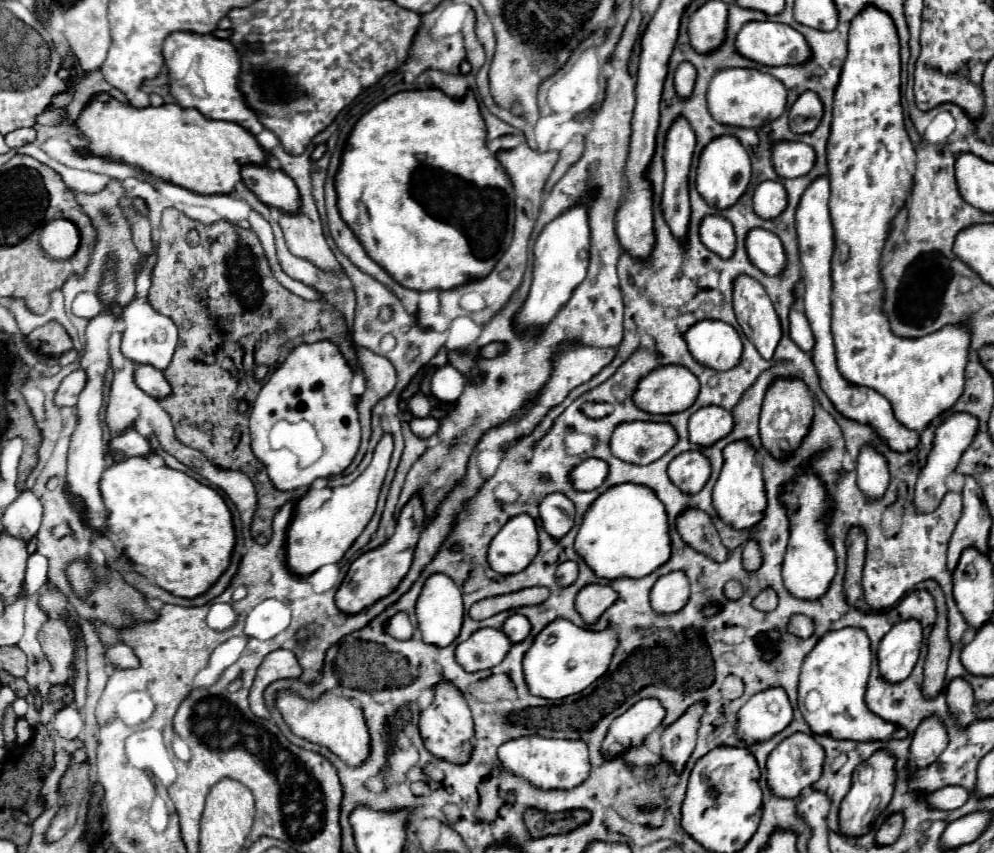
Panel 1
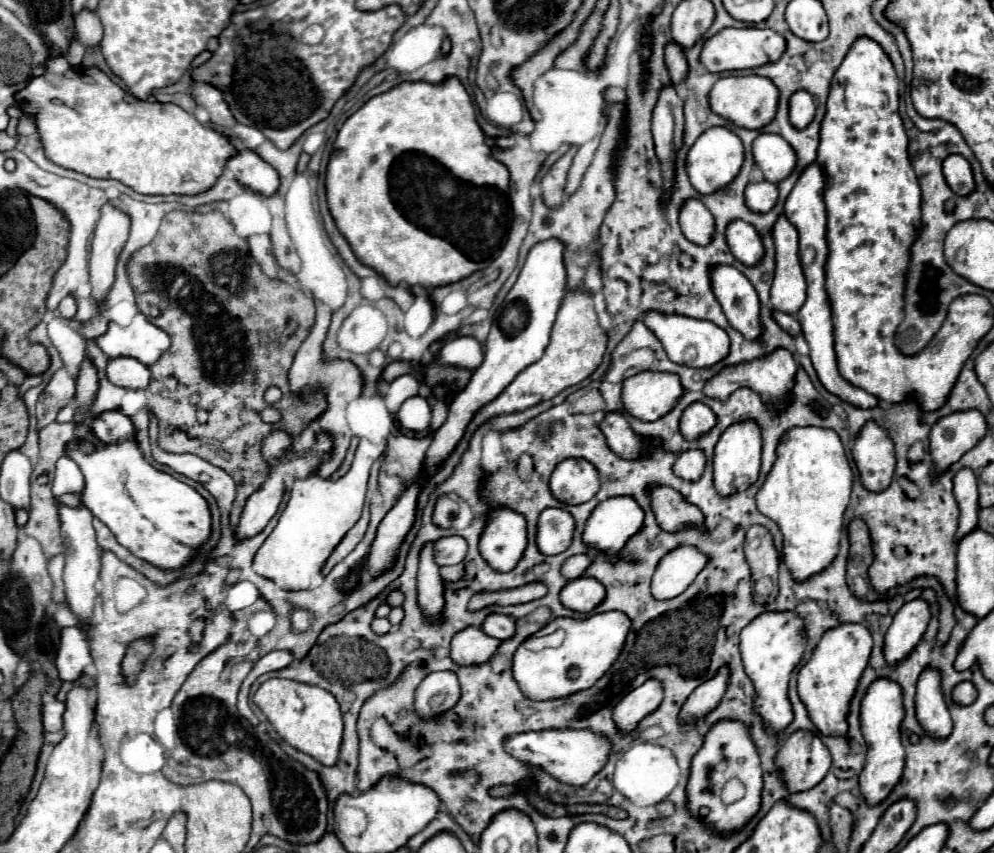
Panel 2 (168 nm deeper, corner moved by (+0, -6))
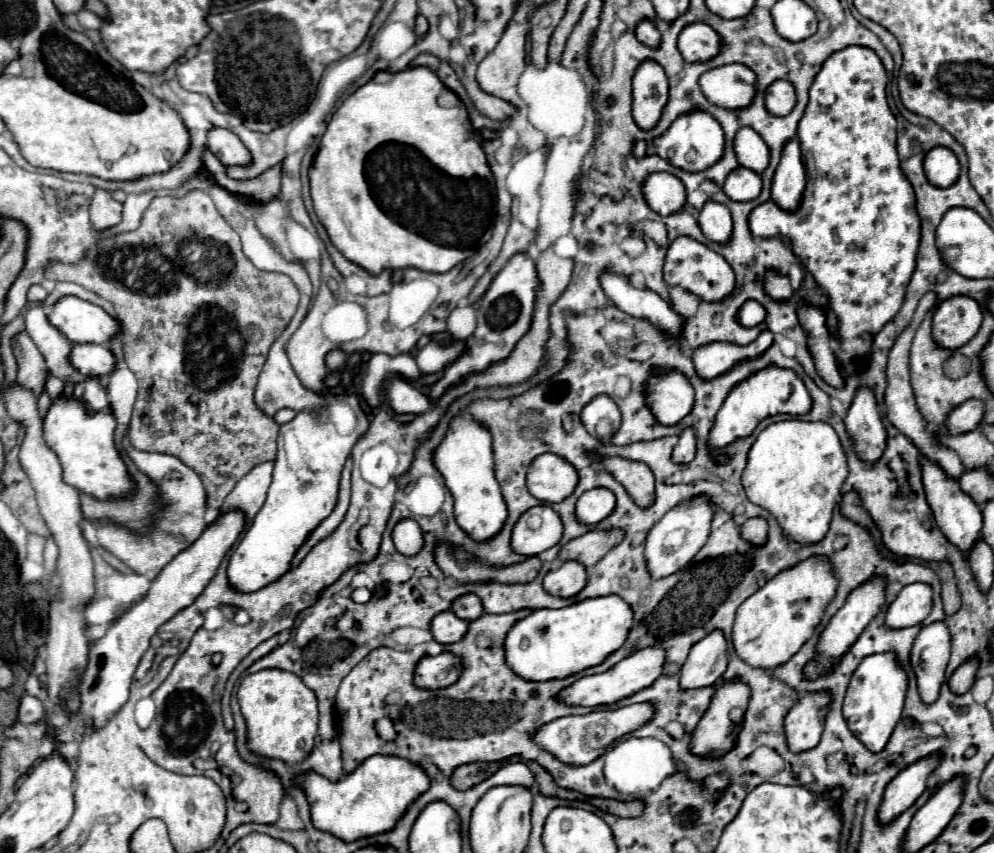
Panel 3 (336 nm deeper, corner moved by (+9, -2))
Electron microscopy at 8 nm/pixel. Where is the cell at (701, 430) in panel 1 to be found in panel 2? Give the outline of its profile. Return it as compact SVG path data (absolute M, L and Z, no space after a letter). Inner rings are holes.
M693 403L685 409L681 417L681 435L687 441L697 441L701 435L709 433L717 425L717 415L701 403Z

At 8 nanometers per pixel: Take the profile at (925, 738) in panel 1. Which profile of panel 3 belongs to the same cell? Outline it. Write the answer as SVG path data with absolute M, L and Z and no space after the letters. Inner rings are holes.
M936 621L920 629L912 647L912 667L918 677L922 701L932 703L944 683L944 671L950 659L950 631L946 621Z

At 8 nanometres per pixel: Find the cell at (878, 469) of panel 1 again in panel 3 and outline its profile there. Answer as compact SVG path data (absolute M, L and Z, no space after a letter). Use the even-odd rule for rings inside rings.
M858 387L854 393L854 401L844 417L846 429L854 439L854 451L864 461L876 461L884 451L884 425L880 419L878 403L874 391L868 387Z

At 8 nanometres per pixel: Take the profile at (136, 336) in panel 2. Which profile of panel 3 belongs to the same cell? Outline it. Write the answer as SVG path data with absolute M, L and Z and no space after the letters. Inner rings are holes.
M74 295L56 301L48 321L72 343L106 343L120 333L118 319L110 317L102 307Z

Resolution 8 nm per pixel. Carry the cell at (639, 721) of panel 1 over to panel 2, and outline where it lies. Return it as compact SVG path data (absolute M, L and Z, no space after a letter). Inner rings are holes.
M647 681L645 685L627 693L613 711L613 721L623 735L629 735L639 727L639 723L657 711L663 701L663 689L659 681Z

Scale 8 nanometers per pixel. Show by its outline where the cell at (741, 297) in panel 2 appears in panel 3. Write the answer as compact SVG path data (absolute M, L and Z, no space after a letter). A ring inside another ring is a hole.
M686 235L676 237L668 245L664 267L662 267L662 277L666 285L670 287L680 285L682 289L698 295L704 301L720 301L720 297L726 297L728 293L732 293L732 285L736 283L736 279L732 277L732 267L724 261L724 257L708 249L704 243Z

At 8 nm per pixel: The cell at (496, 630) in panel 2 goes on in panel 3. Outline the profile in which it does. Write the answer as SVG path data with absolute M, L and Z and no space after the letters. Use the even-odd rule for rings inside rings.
M466 593L466 595L460 595L460 597L456 597L454 601L452 601L452 607L450 607L460 619L464 619L464 621L474 621L474 619L478 619L482 613L484 613L484 609L482 609L482 603L480 603L480 599L474 595L474 593Z

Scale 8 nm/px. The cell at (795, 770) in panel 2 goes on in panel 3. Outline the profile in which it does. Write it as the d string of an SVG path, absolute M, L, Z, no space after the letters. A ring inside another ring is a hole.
M828 691L802 693L798 703L788 711L784 727L786 741L794 753L814 749L824 731L824 719L832 697Z

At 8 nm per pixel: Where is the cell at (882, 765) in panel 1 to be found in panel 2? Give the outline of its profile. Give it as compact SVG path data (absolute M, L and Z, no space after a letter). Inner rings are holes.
M877 679L869 687L861 703L861 729L865 735L869 753L867 753L867 763L859 775L859 789L867 805L879 805L881 801L885 801L903 775L905 751L901 745L901 733L899 733L903 717L905 717L905 711L903 711L901 687L889 679Z

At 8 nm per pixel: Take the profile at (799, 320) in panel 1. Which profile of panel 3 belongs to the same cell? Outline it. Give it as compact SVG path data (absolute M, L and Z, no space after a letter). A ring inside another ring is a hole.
M746 301L738 313L736 313L736 319L742 327L754 327L758 323L764 321L764 307L758 303L758 301Z

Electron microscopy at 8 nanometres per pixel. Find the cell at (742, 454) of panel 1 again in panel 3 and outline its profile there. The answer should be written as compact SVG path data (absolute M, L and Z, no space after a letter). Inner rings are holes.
M768 365L766 369L752 373L750 377L746 377L744 381L736 383L730 389L728 397L724 399L724 403L716 415L708 443L712 449L722 449L722 447L730 445L732 441L736 441L738 437L748 437L764 417L778 415L778 413L804 415L804 413L808 413L810 407L812 407L812 399L806 391L802 379L792 369Z

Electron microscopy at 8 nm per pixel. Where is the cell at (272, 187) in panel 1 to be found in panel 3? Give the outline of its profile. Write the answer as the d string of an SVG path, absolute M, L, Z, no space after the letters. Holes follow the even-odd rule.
M212 127L206 135L208 149L224 163L224 165L246 165L248 151L240 145L240 139L224 127Z

